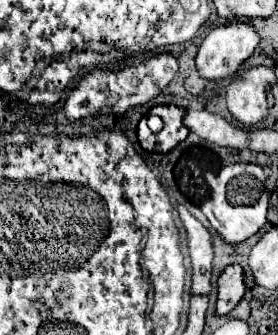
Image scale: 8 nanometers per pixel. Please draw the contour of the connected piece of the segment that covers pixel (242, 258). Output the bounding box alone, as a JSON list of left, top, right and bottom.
[209,228,259,296]

